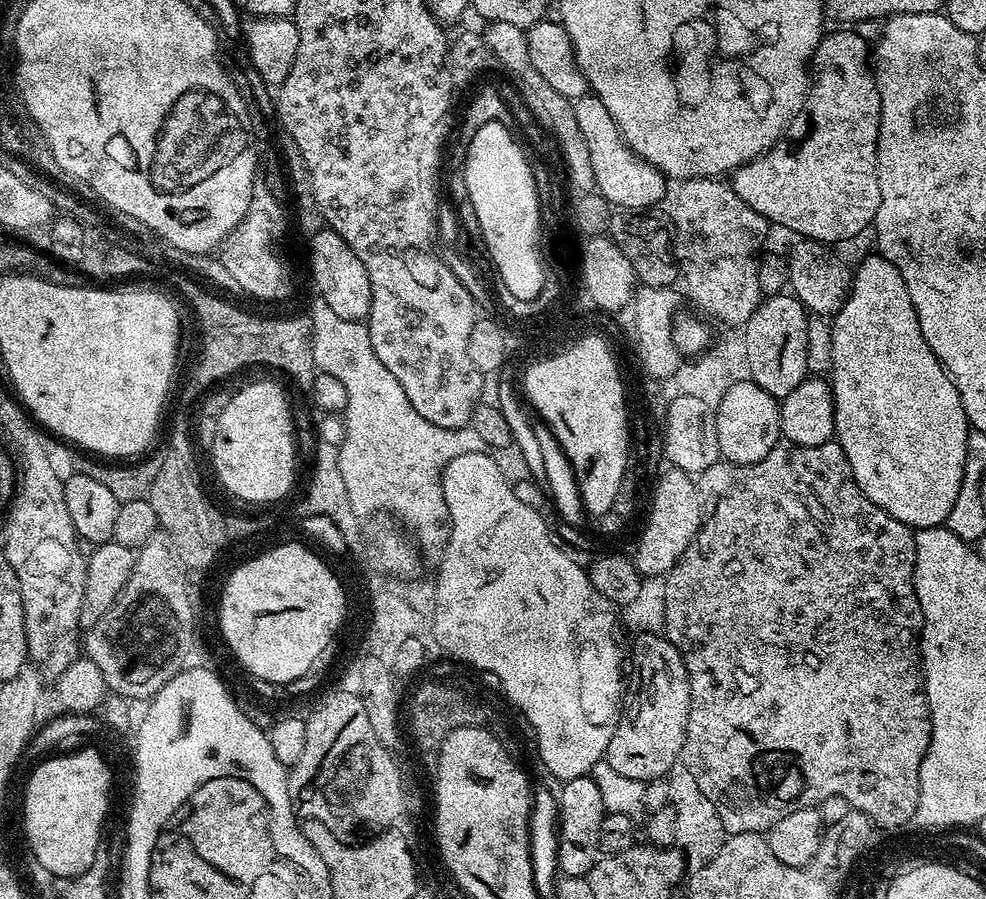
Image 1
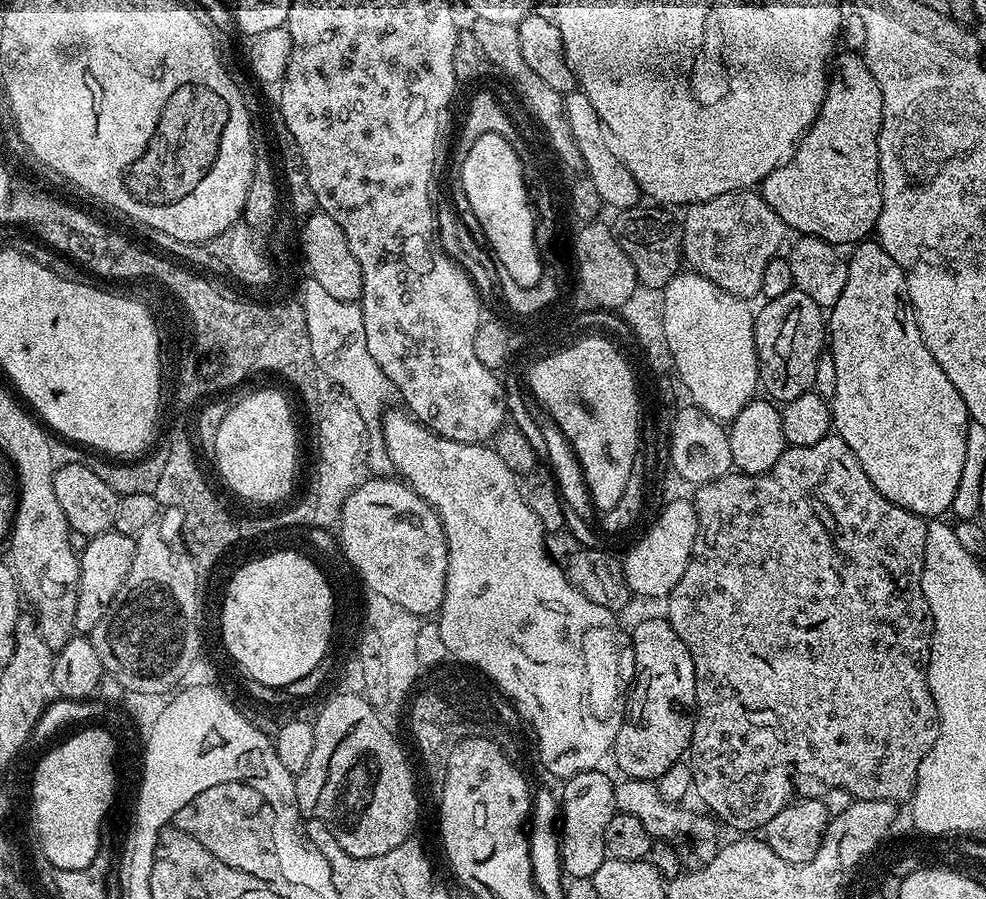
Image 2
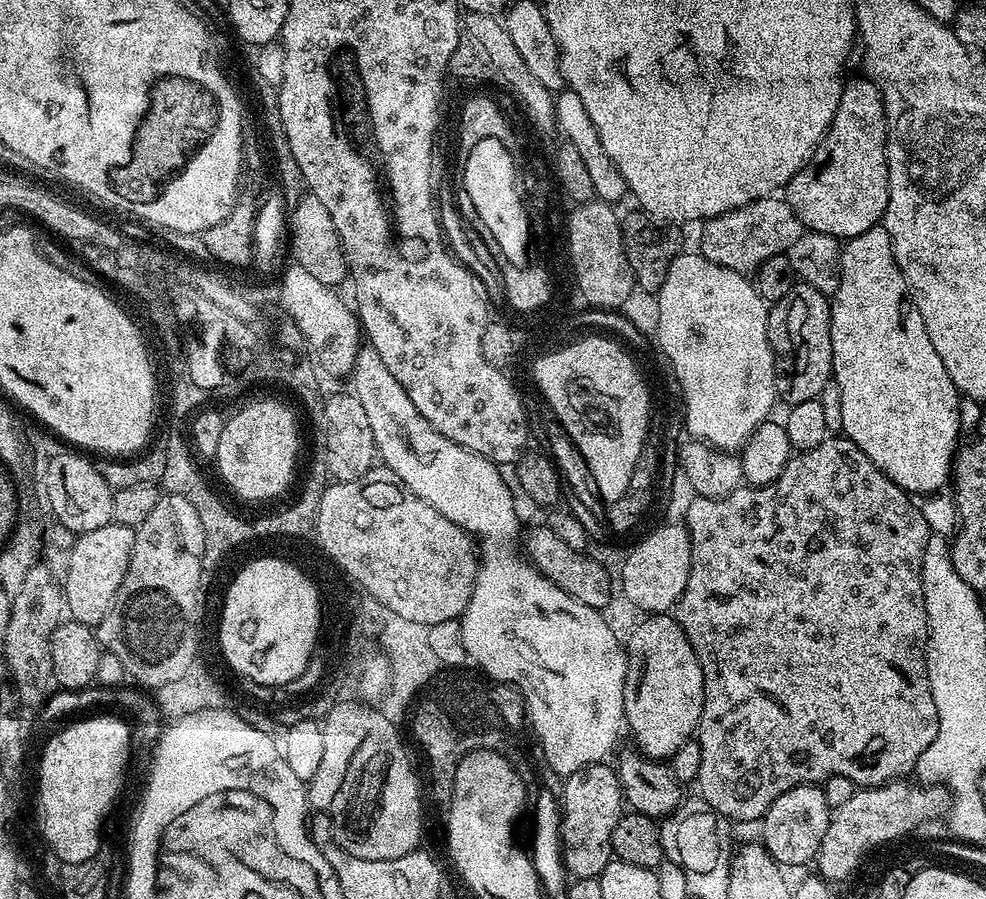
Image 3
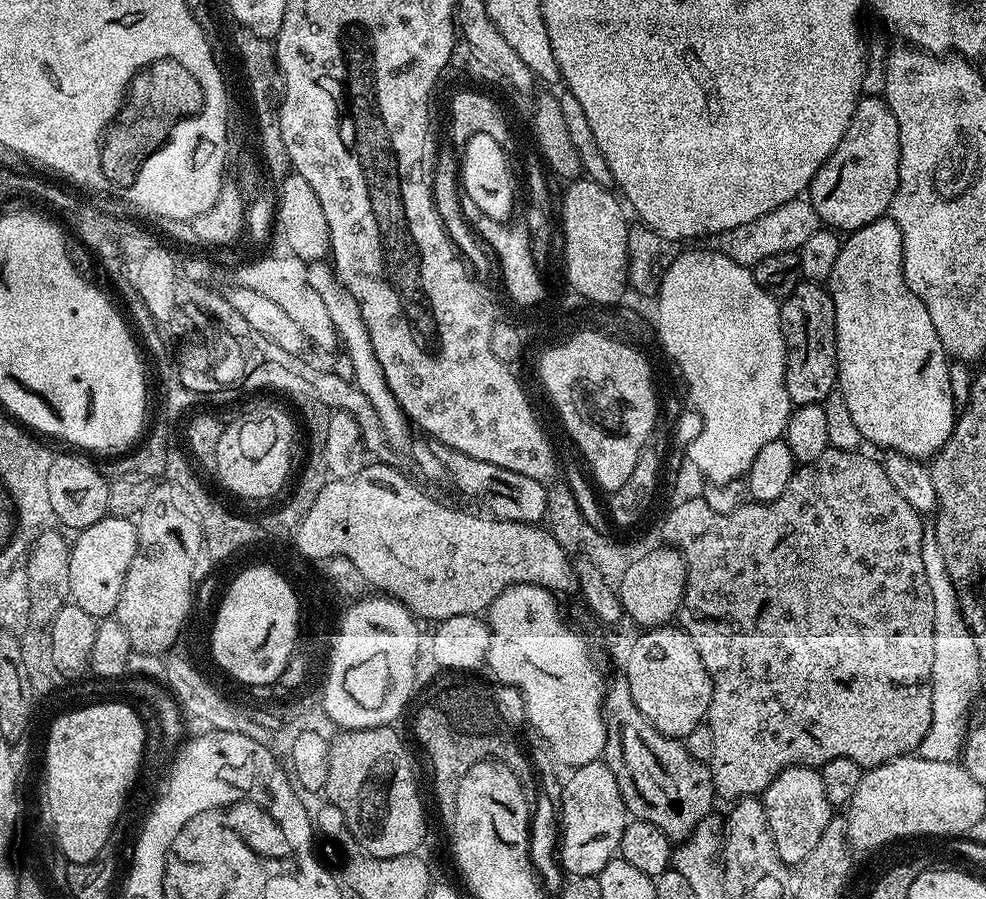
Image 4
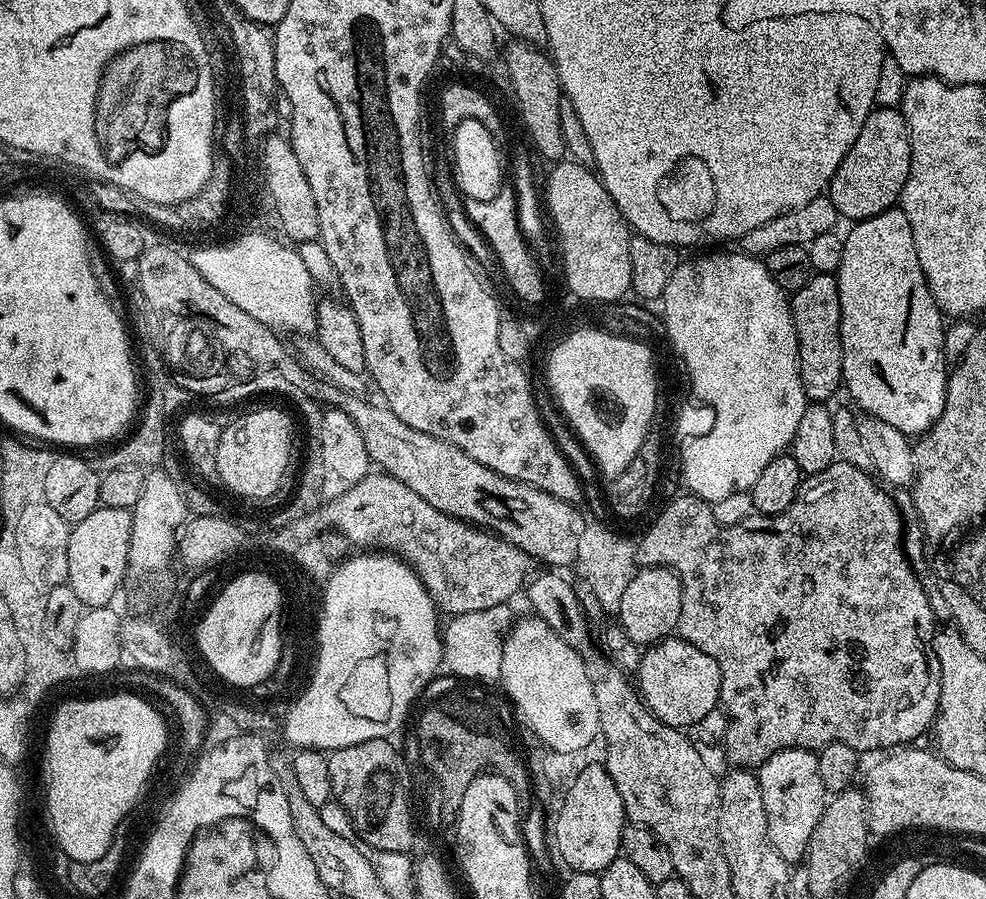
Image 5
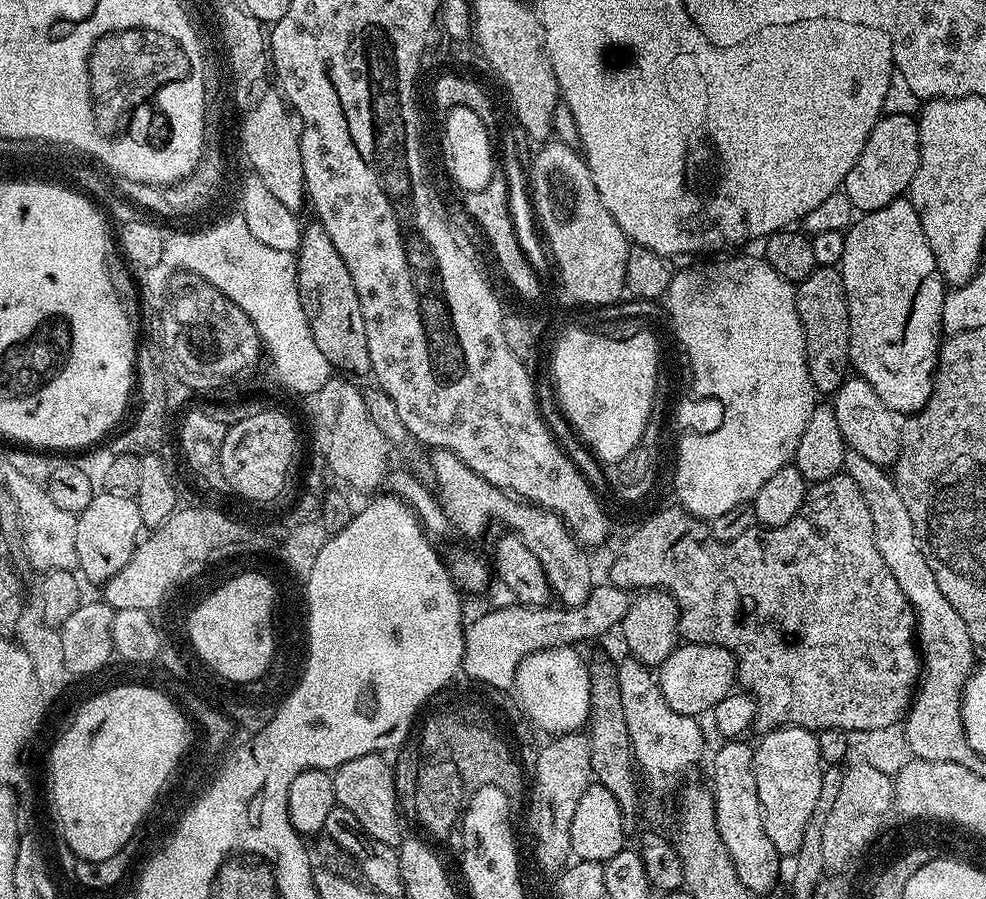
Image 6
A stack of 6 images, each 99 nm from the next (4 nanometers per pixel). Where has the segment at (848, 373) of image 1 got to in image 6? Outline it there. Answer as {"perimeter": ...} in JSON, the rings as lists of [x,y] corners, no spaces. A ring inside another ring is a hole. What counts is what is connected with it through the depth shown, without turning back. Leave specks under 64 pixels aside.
{"perimeter":[[[901,198],[873,212],[865,212],[843,233],[845,249],[839,262],[842,282],[846,290],[846,302],[850,314],[849,365],[859,379],[870,382],[897,414],[911,414],[928,405],[932,393],[932,381],[936,375],[936,357],[942,343],[942,302],[946,281],[926,242],[918,210],[911,199]]]}

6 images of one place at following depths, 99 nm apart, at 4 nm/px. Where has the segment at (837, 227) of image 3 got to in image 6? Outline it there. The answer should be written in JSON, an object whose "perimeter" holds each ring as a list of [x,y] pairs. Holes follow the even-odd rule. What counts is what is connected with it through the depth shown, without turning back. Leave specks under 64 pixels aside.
{"perimeter":[[[890,114],[880,117],[870,138],[854,162],[854,170],[846,174],[842,191],[850,198],[857,213],[873,212],[890,202],[901,199],[911,189],[912,179],[920,165],[920,129],[917,117]]]}

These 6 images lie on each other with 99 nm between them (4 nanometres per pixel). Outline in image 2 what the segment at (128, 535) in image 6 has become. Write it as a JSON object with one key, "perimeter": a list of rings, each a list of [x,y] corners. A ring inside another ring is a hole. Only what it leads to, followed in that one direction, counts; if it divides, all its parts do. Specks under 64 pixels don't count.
{"perimeter":[[[118,531],[103,532],[97,536],[91,537],[88,544],[83,549],[79,549],[80,557],[80,577],[78,578],[78,606],[74,606],[74,626],[76,632],[80,634],[90,634],[96,626],[105,623],[106,617],[111,610],[111,604],[114,602],[115,595],[126,580],[129,573],[129,557],[134,551],[134,544],[126,534]]]}

